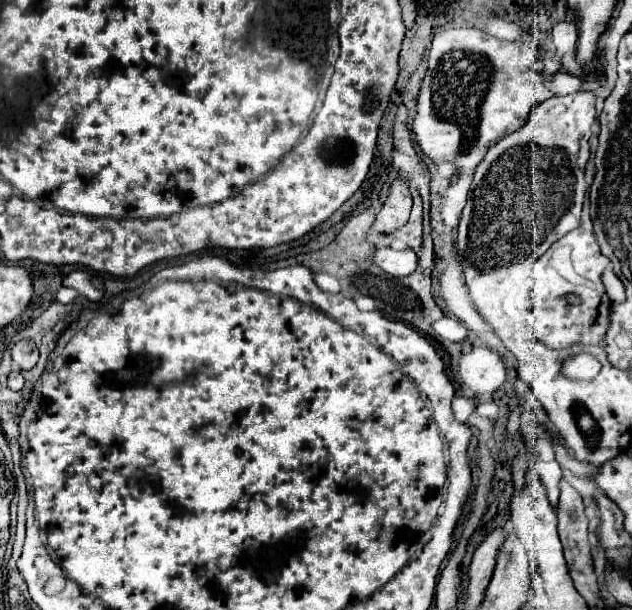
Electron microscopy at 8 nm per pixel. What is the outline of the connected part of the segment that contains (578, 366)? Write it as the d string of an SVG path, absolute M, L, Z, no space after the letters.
M586 352L570 356L562 362L562 374L570 380L592 380L600 372L600 362Z

